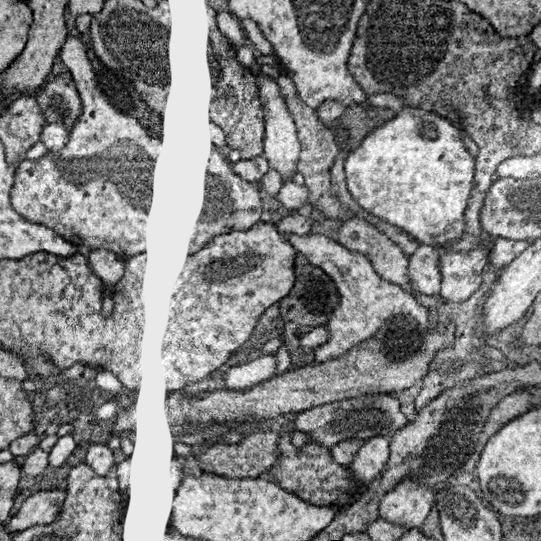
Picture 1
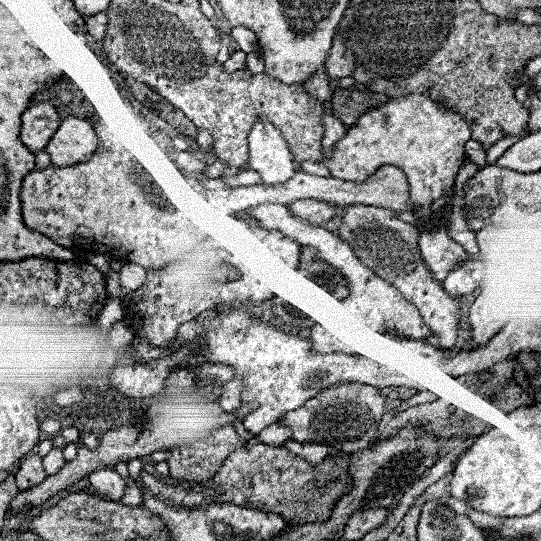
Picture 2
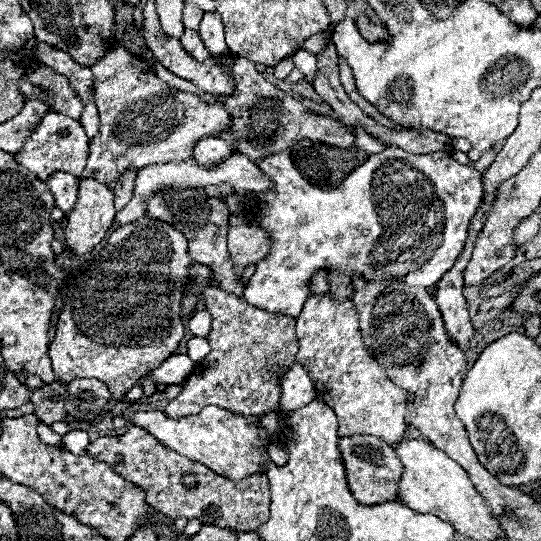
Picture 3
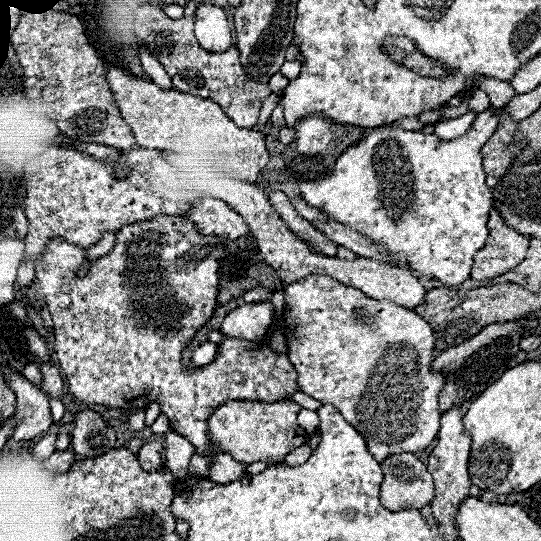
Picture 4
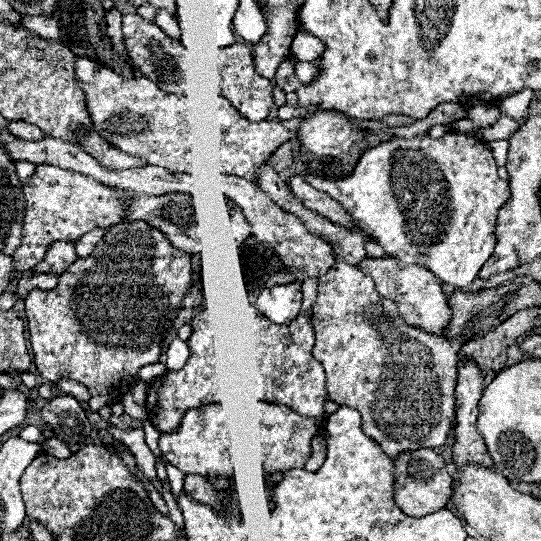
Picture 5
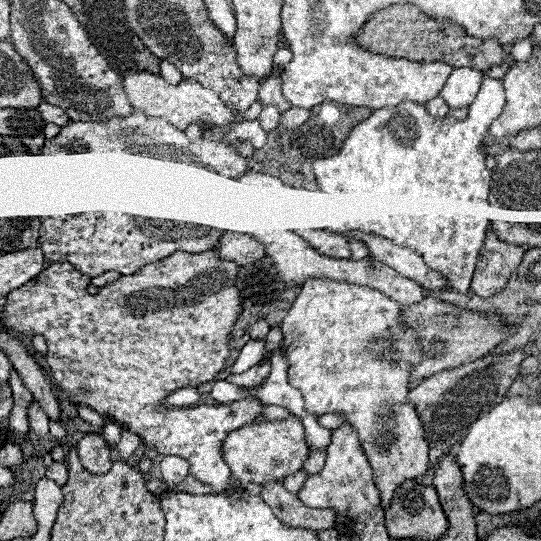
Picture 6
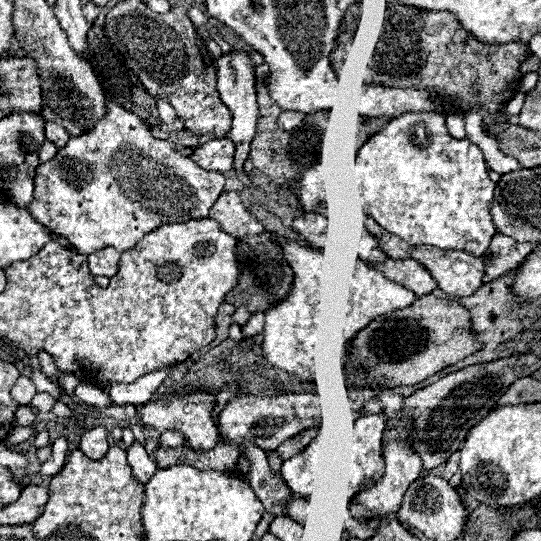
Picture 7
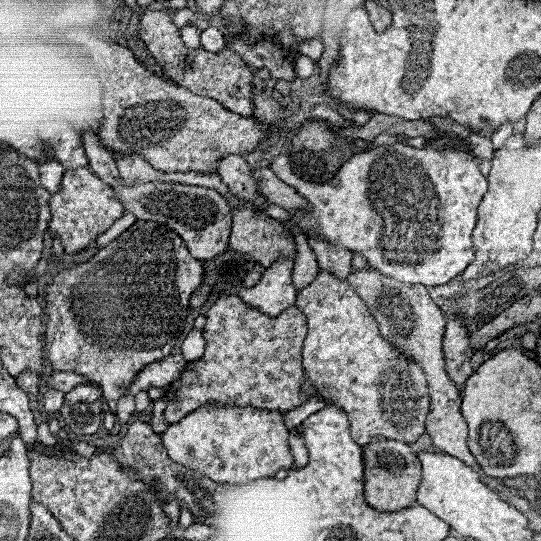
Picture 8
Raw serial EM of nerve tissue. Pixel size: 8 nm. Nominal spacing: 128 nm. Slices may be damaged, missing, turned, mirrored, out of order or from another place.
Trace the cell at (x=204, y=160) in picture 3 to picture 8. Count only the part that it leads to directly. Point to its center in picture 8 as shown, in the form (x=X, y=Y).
(x=233, y=169)

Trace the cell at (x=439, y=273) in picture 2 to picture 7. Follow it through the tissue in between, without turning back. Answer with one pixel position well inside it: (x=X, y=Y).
(x=409, y=274)

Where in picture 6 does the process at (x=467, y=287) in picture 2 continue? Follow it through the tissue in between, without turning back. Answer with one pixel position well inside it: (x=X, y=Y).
(x=404, y=260)

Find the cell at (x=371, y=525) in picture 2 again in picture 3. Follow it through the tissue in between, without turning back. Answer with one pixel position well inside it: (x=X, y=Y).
(x=328, y=347)

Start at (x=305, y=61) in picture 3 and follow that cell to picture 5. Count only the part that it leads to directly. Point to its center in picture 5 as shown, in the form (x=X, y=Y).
(x=306, y=72)

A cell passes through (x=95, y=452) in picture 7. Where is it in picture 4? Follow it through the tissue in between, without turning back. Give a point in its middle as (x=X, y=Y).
(x=91, y=437)

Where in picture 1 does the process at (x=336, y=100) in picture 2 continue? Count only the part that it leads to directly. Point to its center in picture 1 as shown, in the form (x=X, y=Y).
(x=358, y=121)

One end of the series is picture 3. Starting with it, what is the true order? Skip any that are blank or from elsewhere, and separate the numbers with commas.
3, 8, 5, 4, 6, 7, 1, 2

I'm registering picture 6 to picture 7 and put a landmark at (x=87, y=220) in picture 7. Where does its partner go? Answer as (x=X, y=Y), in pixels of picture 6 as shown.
(x=91, y=246)

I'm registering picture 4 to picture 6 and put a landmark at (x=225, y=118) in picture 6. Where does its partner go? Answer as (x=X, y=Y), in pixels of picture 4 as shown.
(x=229, y=140)

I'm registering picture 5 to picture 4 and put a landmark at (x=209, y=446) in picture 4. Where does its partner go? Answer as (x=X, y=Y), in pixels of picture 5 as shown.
(x=191, y=446)

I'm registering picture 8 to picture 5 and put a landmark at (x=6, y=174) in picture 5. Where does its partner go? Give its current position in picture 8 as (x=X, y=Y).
(x=30, y=173)

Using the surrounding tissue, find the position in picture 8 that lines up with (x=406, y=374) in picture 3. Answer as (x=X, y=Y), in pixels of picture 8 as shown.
(x=412, y=374)

